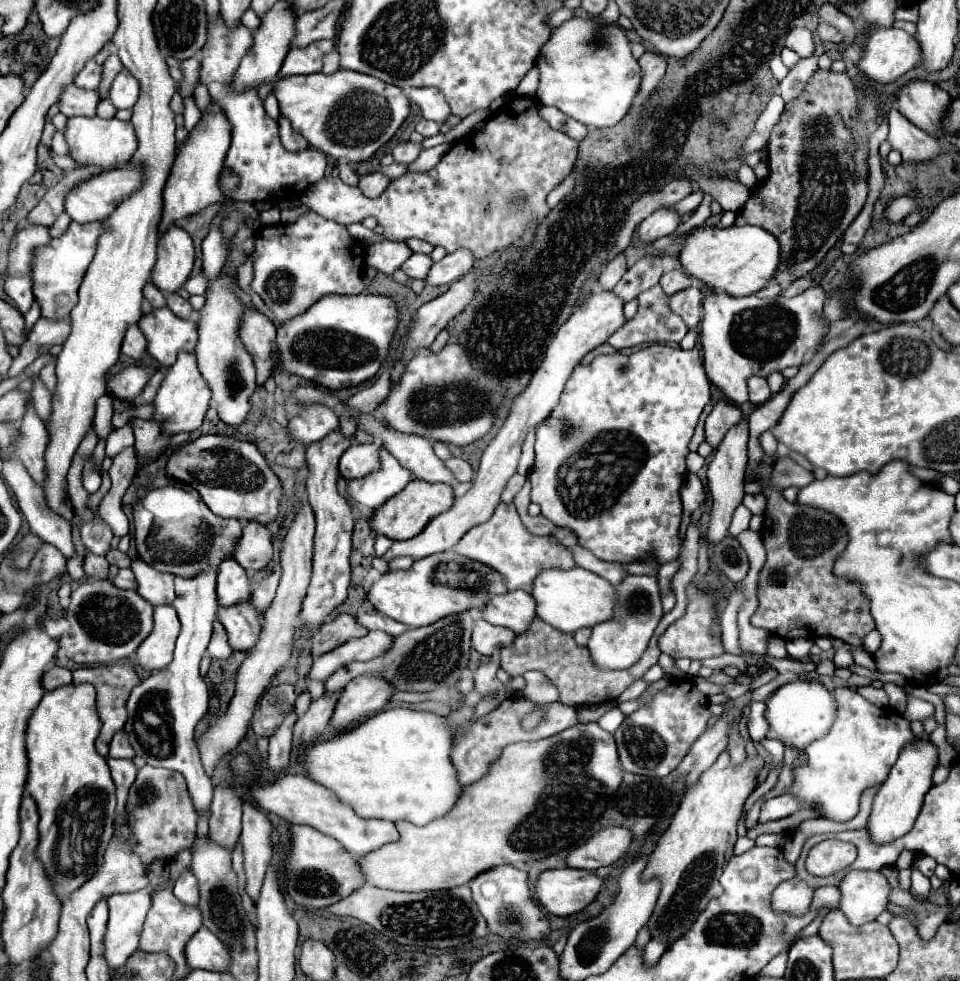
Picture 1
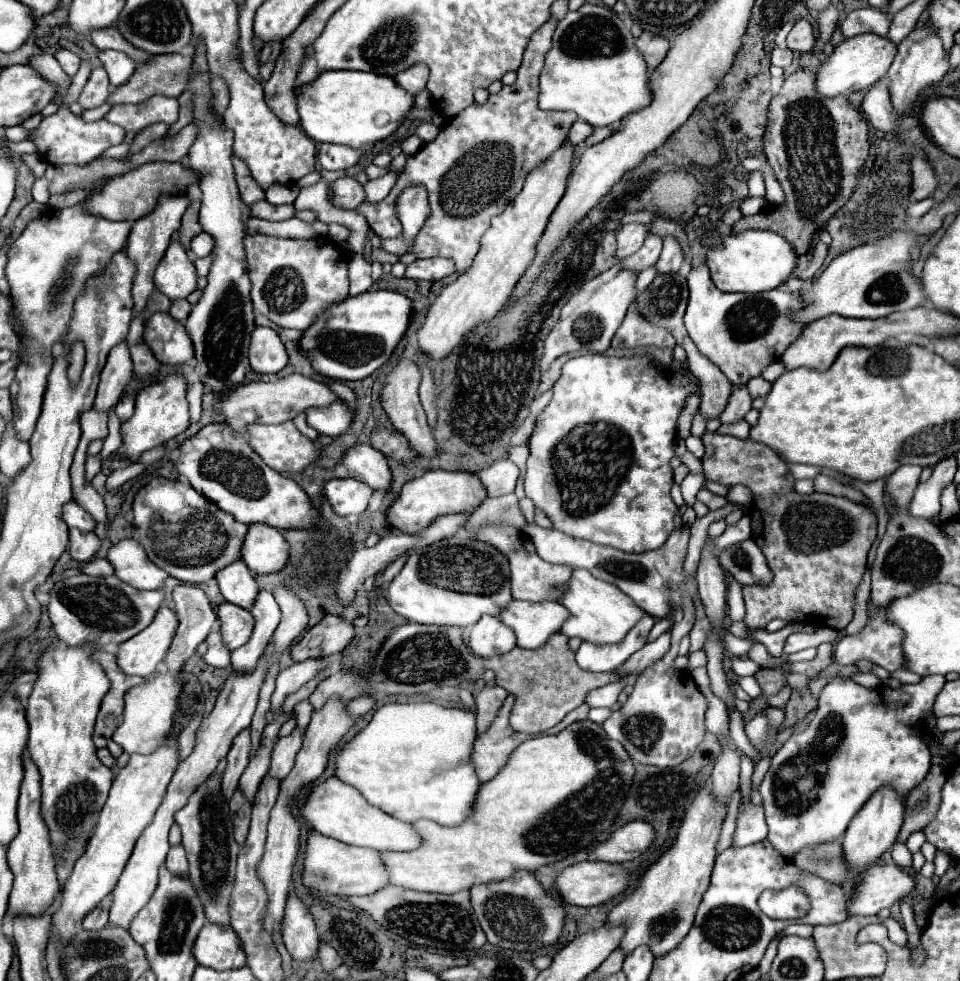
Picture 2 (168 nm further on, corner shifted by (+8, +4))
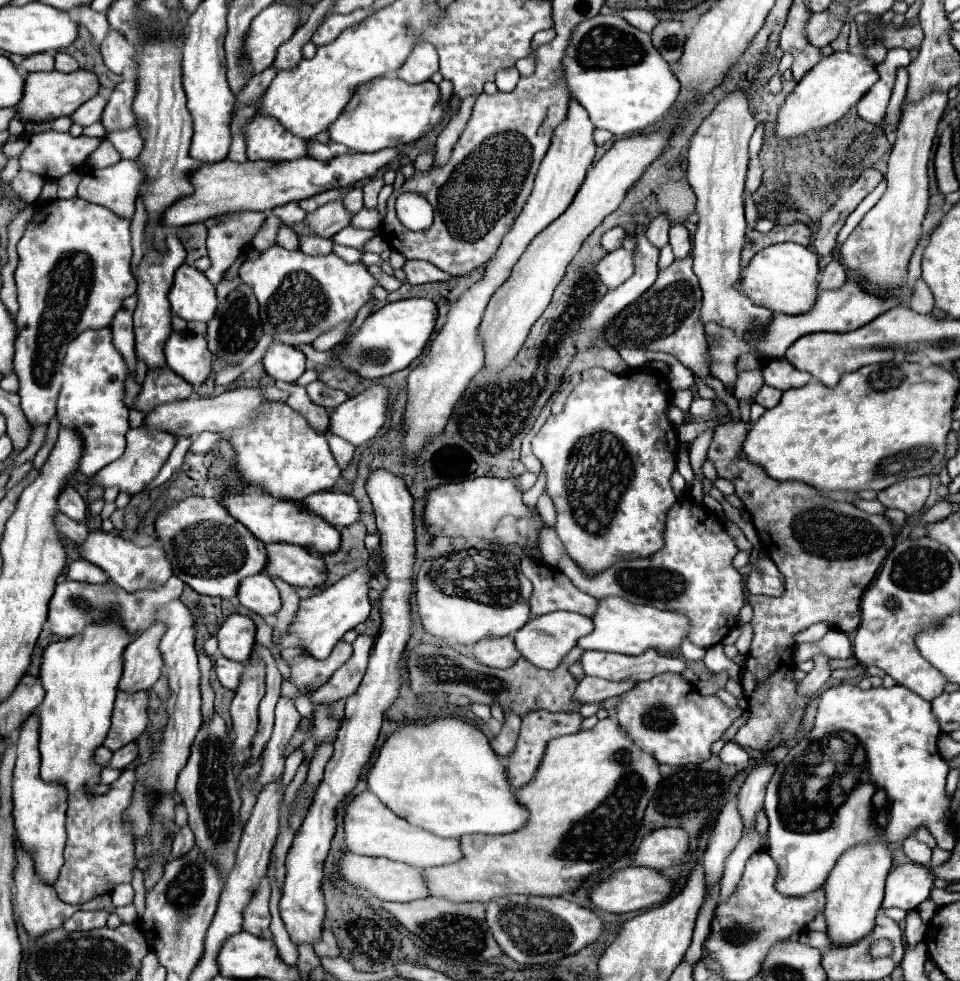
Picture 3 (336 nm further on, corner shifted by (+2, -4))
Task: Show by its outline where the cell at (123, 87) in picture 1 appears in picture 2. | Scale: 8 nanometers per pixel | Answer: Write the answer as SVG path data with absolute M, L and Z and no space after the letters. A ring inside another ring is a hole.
M101 50L99 52L99 60L101 60L103 68L109 74L111 88L117 88L117 84L125 84L133 76L133 72L135 72L135 62L127 54L123 54L123 52Z

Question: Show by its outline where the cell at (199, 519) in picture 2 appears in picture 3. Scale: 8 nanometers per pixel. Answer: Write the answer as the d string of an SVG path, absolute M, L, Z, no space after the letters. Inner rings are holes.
M189 496L165 506L155 520L155 532L171 562L173 574L199 594L233 598L243 578L259 574L265 568L265 544L213 498Z

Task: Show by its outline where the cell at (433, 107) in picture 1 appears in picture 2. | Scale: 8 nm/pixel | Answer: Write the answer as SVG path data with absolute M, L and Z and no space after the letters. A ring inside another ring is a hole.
M423 62L413 64L397 74L397 82L411 94L419 94L425 88L427 78L429 78L429 68Z

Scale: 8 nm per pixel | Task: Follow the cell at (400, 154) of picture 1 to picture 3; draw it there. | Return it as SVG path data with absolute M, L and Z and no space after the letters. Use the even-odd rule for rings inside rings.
M374 178L369 184L365 184L363 188L364 206L367 206L367 208L375 208L377 206L377 198L384 185L383 178Z

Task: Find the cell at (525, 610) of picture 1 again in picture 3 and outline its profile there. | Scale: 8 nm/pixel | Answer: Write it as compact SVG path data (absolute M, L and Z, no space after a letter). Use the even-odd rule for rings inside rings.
M553 612L553 614L543 614L537 618L531 618L521 630L517 630L513 634L513 640L523 658L527 658L537 668L553 670L563 660L563 656L577 644L577 640L581 636L589 634L591 630L593 630L593 622L587 616L573 614L573 612Z

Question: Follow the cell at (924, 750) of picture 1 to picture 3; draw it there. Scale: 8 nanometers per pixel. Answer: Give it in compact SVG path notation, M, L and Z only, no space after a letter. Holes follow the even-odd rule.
M889 842L857 844L841 854L829 878L825 880L825 918L827 934L835 946L845 946L867 936L875 926L875 916L881 908L885 878L893 866Z

